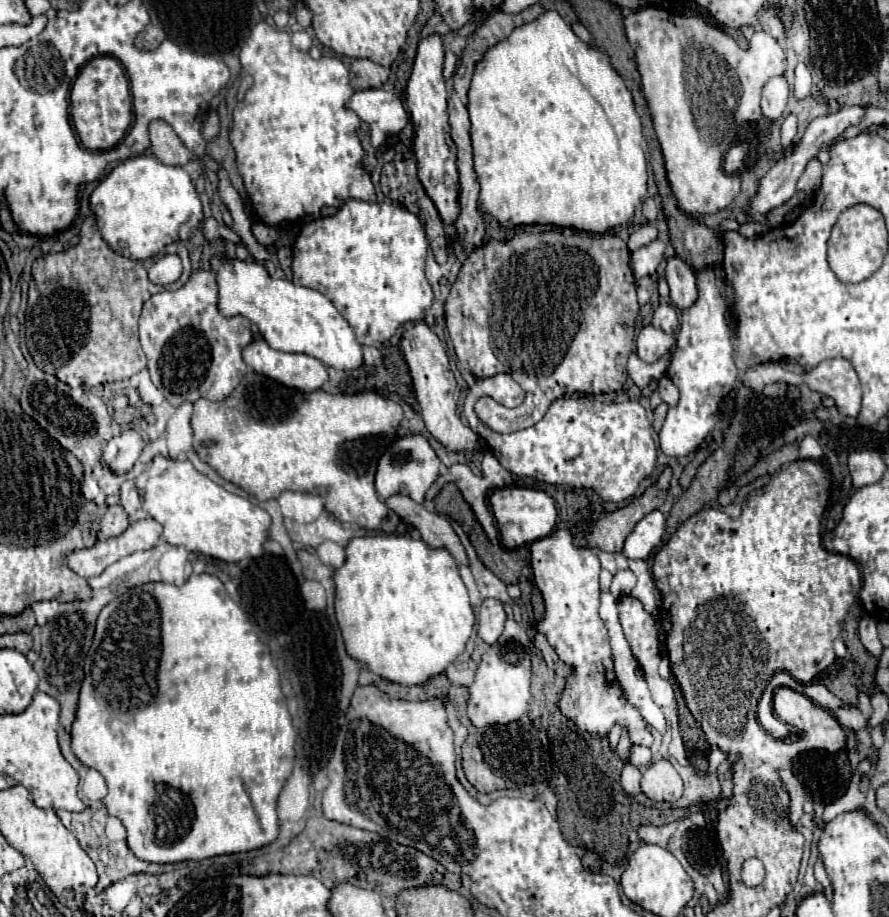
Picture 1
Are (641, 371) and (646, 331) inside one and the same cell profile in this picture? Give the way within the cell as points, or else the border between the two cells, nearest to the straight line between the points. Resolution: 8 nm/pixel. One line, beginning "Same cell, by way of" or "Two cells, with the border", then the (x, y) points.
Two cells, with the border (635, 352), (643, 362), (648, 363), (656, 362), (666, 353), (671, 352)

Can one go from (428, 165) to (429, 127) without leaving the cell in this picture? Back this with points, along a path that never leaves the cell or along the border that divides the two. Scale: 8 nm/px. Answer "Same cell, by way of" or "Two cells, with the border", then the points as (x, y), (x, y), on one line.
Same cell, by way of (433, 165)

